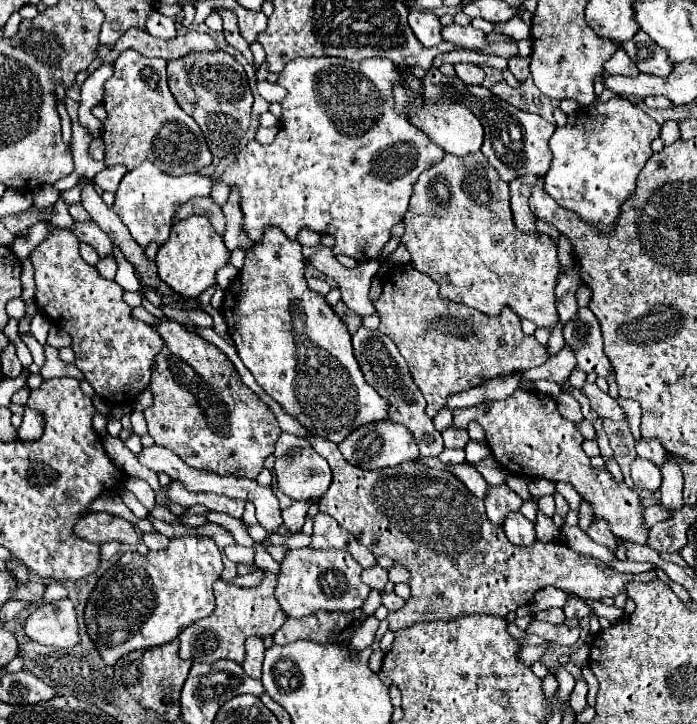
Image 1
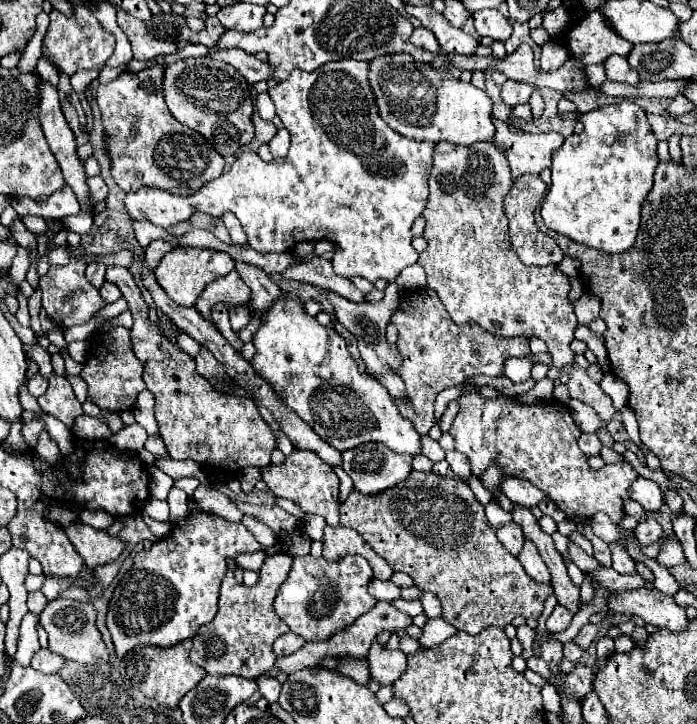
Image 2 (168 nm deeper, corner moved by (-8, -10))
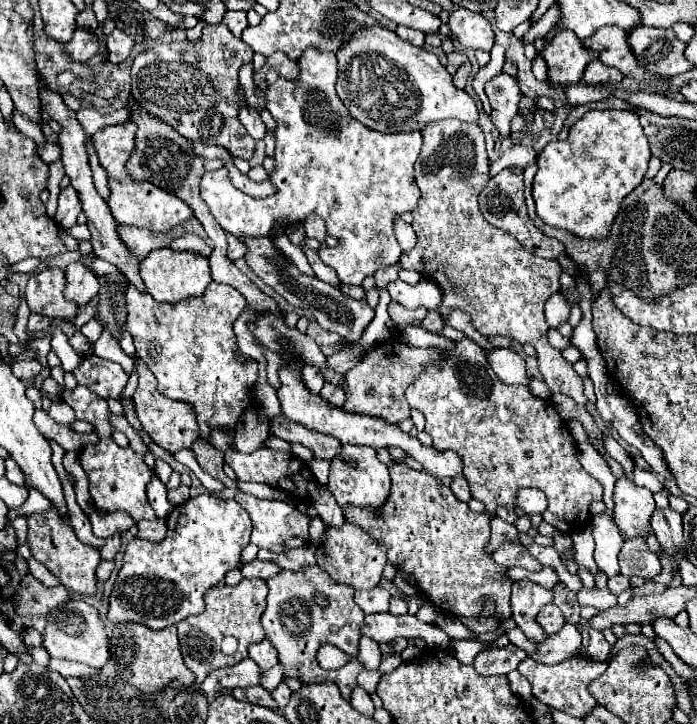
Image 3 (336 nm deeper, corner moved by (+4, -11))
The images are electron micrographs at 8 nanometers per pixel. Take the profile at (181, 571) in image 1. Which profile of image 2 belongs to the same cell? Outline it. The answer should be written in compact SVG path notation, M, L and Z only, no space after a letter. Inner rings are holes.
M192 510L186 518L174 522L168 538L134 556L134 566L114 590L106 624L116 654L124 656L140 644L166 648L192 638L202 624L216 616L218 590L228 572L228 558L256 550L260 550L260 544L254 534L242 522L230 522L220 514Z

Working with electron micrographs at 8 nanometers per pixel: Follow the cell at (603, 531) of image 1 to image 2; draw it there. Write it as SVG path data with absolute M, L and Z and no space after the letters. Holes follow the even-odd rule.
M610 544L610 548L612 548L612 568L620 574L636 574L636 562L630 558L630 554L616 544Z

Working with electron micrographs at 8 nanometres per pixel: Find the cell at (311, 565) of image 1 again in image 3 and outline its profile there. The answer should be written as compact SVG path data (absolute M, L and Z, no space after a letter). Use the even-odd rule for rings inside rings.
M318 565L302 567L298 571L282 571L276 577L266 581L268 585L268 607L262 615L262 625L266 637L278 649L278 659L286 667L284 677L296 677L302 683L322 683L334 681L344 699L350 697L356 687L356 677L364 669L358 659L358 641L360 641L360 623L364 621L364 611L354 601L354 587L336 583L324 569ZM322 593L328 601L326 607L320 607L314 601L314 595ZM322 645L334 645L346 655L350 661L336 671L324 671L316 661L316 651Z

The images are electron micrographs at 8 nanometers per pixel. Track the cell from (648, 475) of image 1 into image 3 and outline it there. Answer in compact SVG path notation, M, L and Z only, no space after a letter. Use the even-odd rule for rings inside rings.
M626 477L616 481L614 489L614 517L624 539L646 537L650 531L650 517L654 511L652 491L638 487Z

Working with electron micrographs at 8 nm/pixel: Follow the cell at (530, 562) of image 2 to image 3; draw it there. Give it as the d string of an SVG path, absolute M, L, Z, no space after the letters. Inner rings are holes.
M528 579L516 581L514 587L512 587L512 618L524 635L530 641L534 641L536 645L544 643L546 637L548 637L544 633L544 629L536 623L536 615L544 605L552 603L552 599L554 599L554 595L552 595L550 589L544 589L542 585L528 581Z

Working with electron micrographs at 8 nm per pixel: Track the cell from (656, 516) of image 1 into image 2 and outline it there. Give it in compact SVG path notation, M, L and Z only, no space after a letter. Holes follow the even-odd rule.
M648 516L646 522L642 522L642 524L636 526L634 534L636 534L636 538L638 538L640 544L648 546L648 544L656 542L656 540L662 536L662 526L656 522L654 516Z

